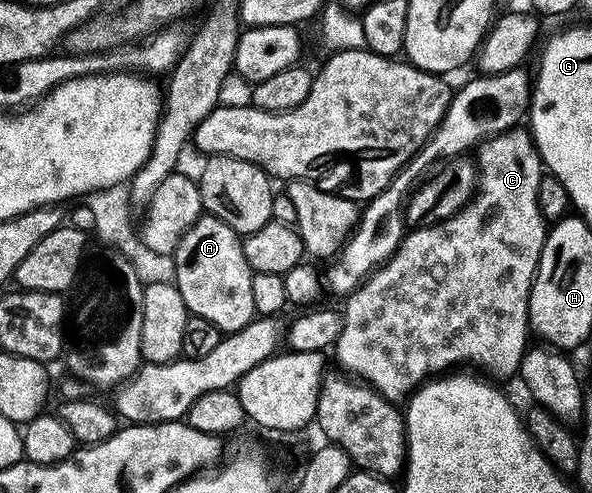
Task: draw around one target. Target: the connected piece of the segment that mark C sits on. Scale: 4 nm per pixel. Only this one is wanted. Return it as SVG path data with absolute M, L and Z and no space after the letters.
M525 129L508 131L504 135L496 136L494 139L481 143L475 155L477 156L475 166L479 172L477 194L473 196L469 204L455 218L448 219L445 223L440 223L434 227L419 227L410 230L406 234L401 248L395 252L393 259L373 272L361 287L349 296L344 304L346 305L345 311L343 310L345 328L335 348L337 359L341 362L340 370L348 373L354 380L372 387L391 403L404 404L434 377L441 377L454 369L464 368L461 367L464 363L478 367L478 369L473 369L492 377L494 380L516 380L518 378L521 362L525 359L526 351L530 350L531 347L531 342L529 343L529 339L531 340L529 298L539 269L539 261L543 257L543 245L547 234L547 224L539 209L539 185L543 178L541 155L537 151L537 142L533 139L532 134L528 130L523 130Z

